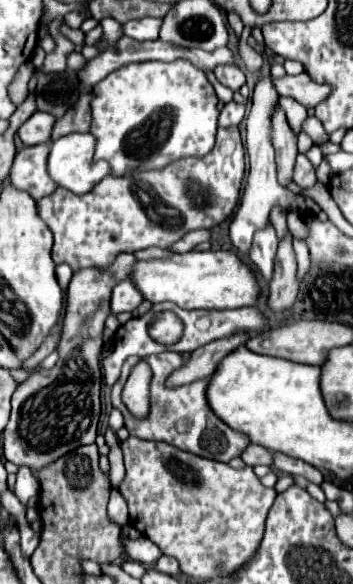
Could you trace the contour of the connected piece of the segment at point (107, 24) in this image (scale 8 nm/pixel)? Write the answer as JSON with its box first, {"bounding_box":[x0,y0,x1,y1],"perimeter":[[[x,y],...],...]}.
{"bounding_box":[98,17,120,51],"perimeter":[[[105,17],[100,21],[100,25],[102,25],[102,29],[104,29],[104,33],[108,33],[108,39],[110,39],[110,43],[108,45],[100,45],[98,49],[102,51],[102,49],[106,49],[106,47],[110,47],[110,45],[114,45],[116,43],[116,39],[120,39],[120,23],[118,21],[114,21],[111,17]]]}

